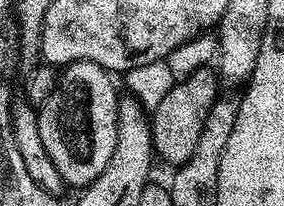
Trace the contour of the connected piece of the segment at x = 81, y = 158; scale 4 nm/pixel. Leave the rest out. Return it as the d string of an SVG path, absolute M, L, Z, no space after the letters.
M80 61L71 63L58 76L56 89L37 108L40 141L44 141L44 149L48 149L48 157L52 157L52 165L60 173L63 184L67 188L85 189L108 165L112 157L112 149L116 149L116 117L118 116L118 100L120 91L114 88L111 72L105 67Z

